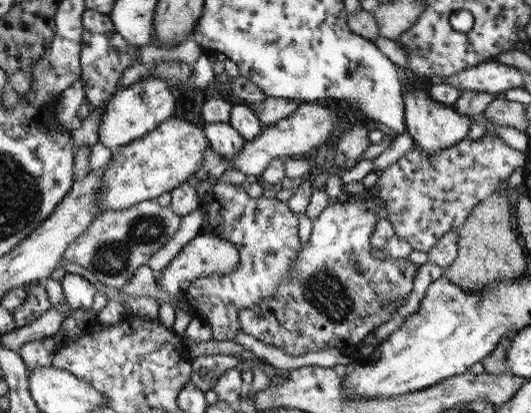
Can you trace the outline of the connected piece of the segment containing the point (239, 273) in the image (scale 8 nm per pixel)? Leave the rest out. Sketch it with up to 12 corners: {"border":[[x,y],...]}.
{"border":[[221,180],[203,233],[240,263],[199,276],[184,296],[233,340],[241,309],[293,278],[302,246],[287,203]]}

